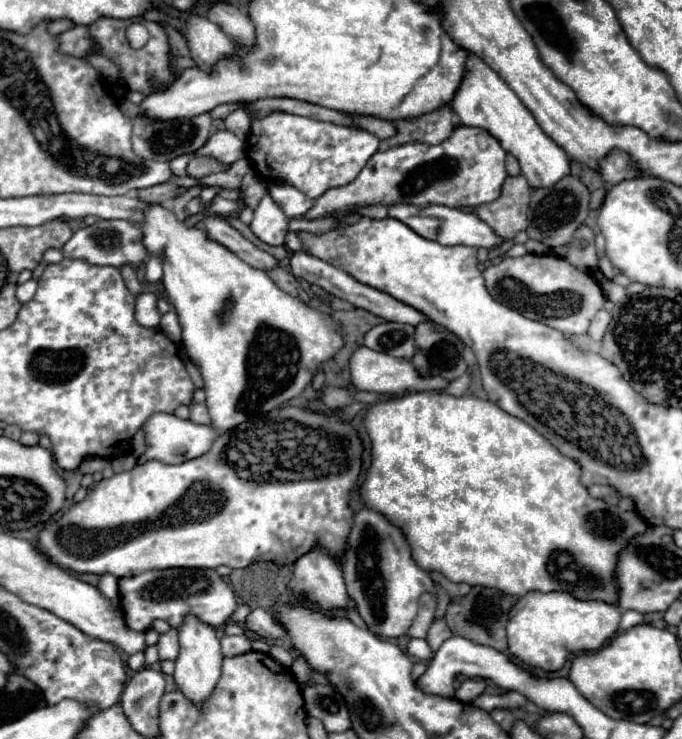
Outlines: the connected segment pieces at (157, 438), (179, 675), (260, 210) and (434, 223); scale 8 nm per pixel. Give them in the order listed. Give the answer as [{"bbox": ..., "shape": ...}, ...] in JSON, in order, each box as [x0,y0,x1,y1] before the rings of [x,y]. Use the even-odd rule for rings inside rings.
[{"bbox":[138,413,218,465],"shape":[[[154,413],[144,423],[142,431],[146,435],[146,451],[138,457],[140,465],[146,461],[152,461],[152,459],[160,461],[160,463],[176,465],[176,463],[184,463],[184,461],[202,457],[204,453],[208,453],[208,449],[212,447],[212,441],[218,437],[210,425],[200,425],[190,419],[180,419],[172,413]]]},{"bbox":[174,615,222,705],"shape":[[[186,615],[182,627],[178,629],[180,633],[180,655],[174,661],[176,671],[174,671],[174,681],[178,689],[196,705],[202,705],[212,689],[216,687],[216,681],[220,679],[220,665],[222,665],[222,653],[220,653],[220,639],[216,637],[216,629],[204,621],[200,621],[194,615]]]},{"bbox":[250,191,290,245],"shape":[[[266,191],[258,207],[254,209],[254,219],[250,223],[254,235],[268,245],[286,245],[288,223],[290,219],[284,215],[284,211],[276,205],[276,201]]]},{"bbox":[388,205,504,249],"shape":[[[394,205],[388,209],[388,217],[402,221],[412,231],[416,231],[420,237],[436,241],[440,245],[468,245],[468,247],[486,247],[486,249],[498,249],[504,239],[492,231],[476,213],[464,213],[460,209],[450,209],[444,205],[430,205],[428,209],[420,209],[414,205]]]}]

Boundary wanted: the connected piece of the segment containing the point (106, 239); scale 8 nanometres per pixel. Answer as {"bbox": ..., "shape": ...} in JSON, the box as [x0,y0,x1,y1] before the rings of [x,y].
{"bbox":[62,221,150,269],"shape":[[[96,221],[94,225],[76,231],[72,239],[62,247],[62,253],[68,259],[80,259],[90,265],[118,267],[118,269],[130,265],[138,269],[146,259],[150,259],[150,253],[146,251],[142,237],[144,237],[142,229],[130,221]]]}

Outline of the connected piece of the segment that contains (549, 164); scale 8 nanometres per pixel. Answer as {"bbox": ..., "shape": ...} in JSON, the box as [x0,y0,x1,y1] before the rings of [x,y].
{"bbox":[452,53,570,187],"shape":[[[470,53],[466,63],[466,77],[462,79],[454,99],[452,109],[458,113],[462,125],[468,127],[480,127],[488,131],[492,137],[500,141],[500,145],[512,153],[522,169],[522,175],[530,183],[530,187],[548,187],[560,181],[564,175],[570,173],[570,161],[564,149],[560,149],[536,123],[532,113],[526,109],[526,105],[508,89],[508,85],[498,77],[496,71],[492,71],[484,61],[480,61],[476,55]]]}

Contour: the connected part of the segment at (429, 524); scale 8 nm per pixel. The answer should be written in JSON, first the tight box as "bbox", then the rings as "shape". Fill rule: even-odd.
{"bbox":[360,391,648,605],"shape":[[[422,391],[374,405],[364,417],[364,427],[368,429],[368,435],[372,439],[372,467],[368,469],[368,477],[360,489],[364,503],[370,509],[386,515],[388,521],[392,521],[394,525],[400,525],[400,529],[404,529],[408,543],[412,545],[414,561],[428,573],[438,571],[454,583],[498,589],[514,597],[522,597],[528,591],[542,591],[542,593],[564,591],[582,601],[592,599],[592,601],[604,601],[608,605],[618,605],[620,597],[620,585],[616,577],[618,557],[638,533],[644,533],[648,529],[648,523],[636,511],[622,511],[618,505],[610,505],[602,499],[592,497],[588,489],[580,483],[580,465],[576,461],[564,457],[546,437],[540,437],[540,433],[536,433],[536,429],[532,429],[526,421],[520,421],[518,417],[504,413],[498,405],[484,401],[486,399],[478,397],[452,397],[446,393]]]}

